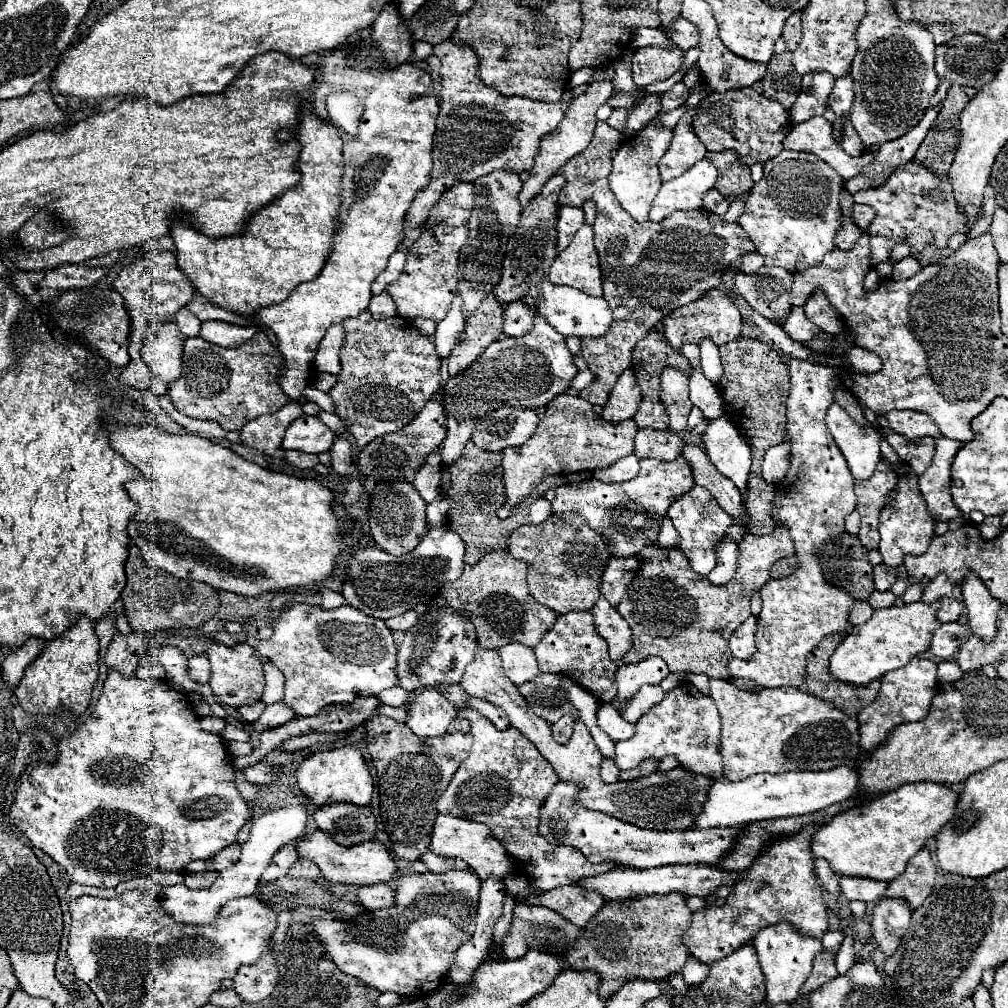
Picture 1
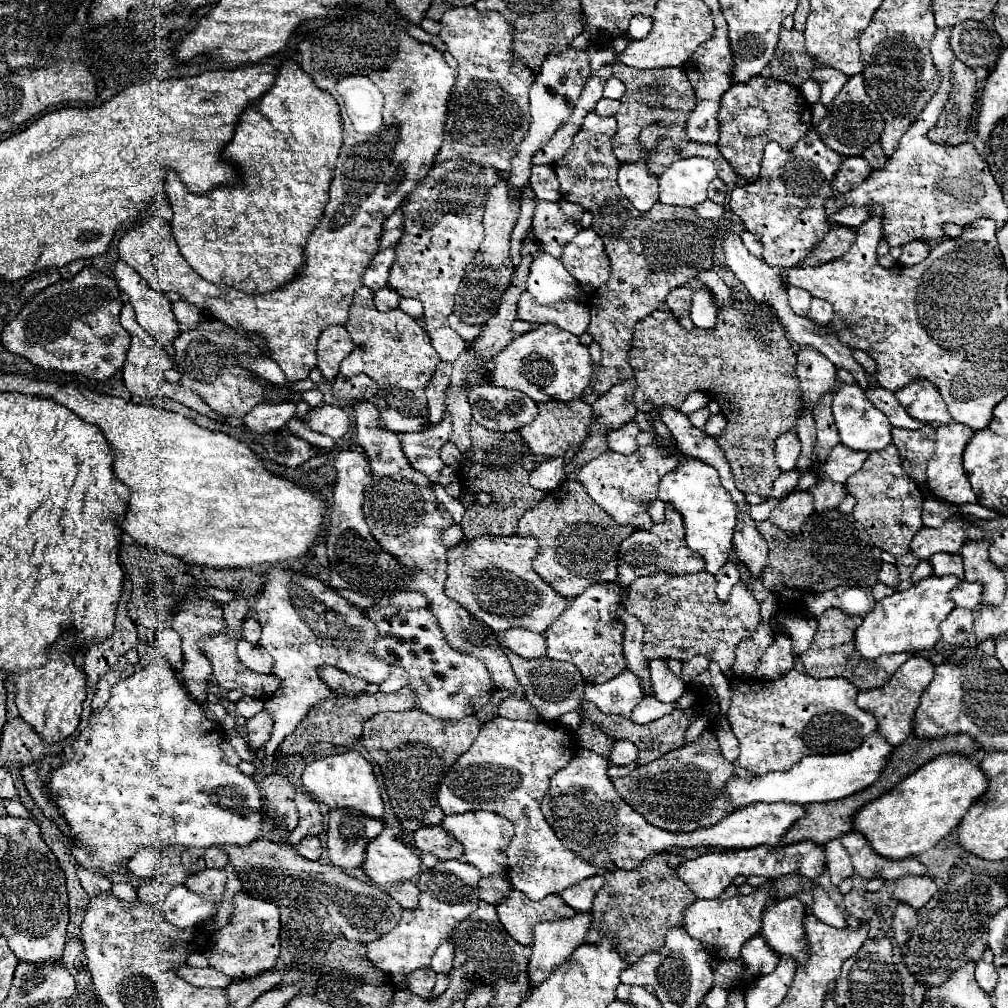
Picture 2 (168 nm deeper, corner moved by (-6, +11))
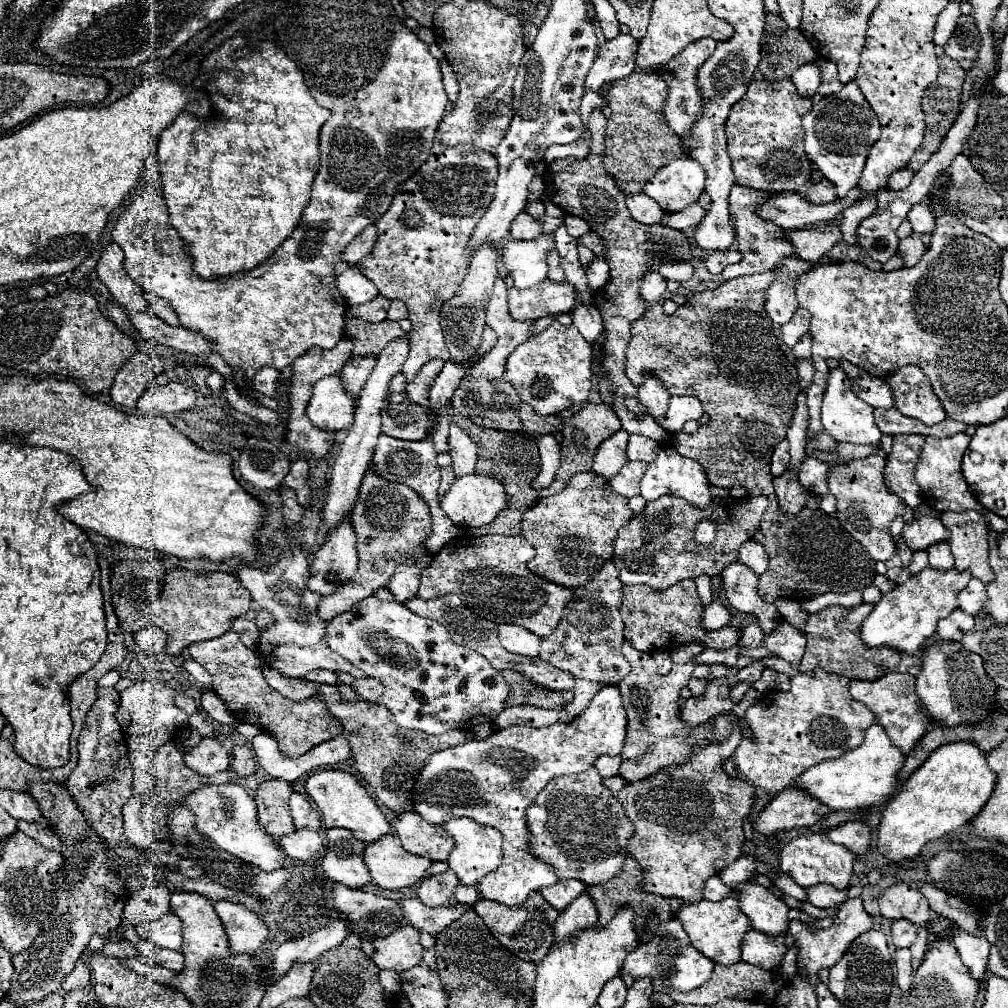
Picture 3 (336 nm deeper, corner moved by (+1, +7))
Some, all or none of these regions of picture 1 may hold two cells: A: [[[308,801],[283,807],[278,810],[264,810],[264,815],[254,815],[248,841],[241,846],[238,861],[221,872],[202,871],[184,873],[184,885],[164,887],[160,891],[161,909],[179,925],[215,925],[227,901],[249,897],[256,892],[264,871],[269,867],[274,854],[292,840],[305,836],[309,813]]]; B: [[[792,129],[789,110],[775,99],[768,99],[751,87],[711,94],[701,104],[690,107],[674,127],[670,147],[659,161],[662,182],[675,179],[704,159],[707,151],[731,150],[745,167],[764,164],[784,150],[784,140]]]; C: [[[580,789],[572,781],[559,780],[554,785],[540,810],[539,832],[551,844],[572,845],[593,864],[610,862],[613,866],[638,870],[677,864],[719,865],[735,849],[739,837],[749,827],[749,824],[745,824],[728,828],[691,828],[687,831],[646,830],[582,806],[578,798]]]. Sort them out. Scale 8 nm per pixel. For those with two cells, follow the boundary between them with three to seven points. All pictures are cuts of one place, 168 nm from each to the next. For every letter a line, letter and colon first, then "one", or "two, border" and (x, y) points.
A: two, border (219, 872), (215, 881), (207, 888), (194, 889), (184, 885)
B: two, border (701, 104), (695, 113), (692, 128), (707, 150)
C: one

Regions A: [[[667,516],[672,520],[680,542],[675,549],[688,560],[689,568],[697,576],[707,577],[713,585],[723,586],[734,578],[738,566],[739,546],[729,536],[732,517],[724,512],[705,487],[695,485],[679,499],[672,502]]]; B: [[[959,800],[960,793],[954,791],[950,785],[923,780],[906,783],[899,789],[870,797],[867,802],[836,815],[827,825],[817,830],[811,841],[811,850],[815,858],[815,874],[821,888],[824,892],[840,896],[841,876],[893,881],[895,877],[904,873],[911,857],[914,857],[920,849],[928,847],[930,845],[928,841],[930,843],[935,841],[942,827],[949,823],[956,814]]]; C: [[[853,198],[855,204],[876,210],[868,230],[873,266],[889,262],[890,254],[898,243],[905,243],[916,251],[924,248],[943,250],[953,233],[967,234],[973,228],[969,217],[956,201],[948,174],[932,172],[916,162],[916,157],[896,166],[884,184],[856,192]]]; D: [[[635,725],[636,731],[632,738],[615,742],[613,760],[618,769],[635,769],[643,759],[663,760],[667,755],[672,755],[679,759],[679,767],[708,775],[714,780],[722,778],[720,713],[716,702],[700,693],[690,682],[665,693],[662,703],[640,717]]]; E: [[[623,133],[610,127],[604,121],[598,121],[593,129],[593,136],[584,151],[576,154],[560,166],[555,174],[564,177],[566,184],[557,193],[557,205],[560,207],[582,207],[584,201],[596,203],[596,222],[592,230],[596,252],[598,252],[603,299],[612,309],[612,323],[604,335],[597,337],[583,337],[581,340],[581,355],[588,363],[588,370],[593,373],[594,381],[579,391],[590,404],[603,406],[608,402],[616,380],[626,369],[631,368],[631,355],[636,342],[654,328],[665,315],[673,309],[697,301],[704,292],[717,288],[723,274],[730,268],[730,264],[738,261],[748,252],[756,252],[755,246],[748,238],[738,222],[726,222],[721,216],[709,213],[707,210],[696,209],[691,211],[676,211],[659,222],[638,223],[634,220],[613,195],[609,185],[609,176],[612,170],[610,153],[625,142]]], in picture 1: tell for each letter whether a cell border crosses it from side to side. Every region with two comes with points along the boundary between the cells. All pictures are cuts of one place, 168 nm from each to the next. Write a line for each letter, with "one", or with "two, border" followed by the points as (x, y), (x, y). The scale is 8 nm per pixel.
A: two, border (728, 535), (718, 546), (715, 566), (707, 576)
B: two, border (815, 858), (824, 858), (841, 875)
C: one
D: one
E: one

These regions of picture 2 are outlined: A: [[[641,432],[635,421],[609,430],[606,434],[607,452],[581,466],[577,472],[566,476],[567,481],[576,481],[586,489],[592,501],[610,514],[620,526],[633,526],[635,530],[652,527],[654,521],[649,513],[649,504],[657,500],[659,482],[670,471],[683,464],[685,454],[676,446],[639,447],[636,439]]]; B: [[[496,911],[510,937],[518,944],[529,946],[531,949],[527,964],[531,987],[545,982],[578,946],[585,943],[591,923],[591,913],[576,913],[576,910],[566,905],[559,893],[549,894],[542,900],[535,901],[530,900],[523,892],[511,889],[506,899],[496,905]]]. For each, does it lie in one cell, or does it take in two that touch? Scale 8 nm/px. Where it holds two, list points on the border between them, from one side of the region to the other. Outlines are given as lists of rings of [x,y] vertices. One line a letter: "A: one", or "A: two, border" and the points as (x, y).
A: two, border (639, 449), (628, 454), (613, 450), (607, 451)
B: two, border (576, 914), (554, 921), (539, 922), (532, 929), (532, 938), (529, 945)

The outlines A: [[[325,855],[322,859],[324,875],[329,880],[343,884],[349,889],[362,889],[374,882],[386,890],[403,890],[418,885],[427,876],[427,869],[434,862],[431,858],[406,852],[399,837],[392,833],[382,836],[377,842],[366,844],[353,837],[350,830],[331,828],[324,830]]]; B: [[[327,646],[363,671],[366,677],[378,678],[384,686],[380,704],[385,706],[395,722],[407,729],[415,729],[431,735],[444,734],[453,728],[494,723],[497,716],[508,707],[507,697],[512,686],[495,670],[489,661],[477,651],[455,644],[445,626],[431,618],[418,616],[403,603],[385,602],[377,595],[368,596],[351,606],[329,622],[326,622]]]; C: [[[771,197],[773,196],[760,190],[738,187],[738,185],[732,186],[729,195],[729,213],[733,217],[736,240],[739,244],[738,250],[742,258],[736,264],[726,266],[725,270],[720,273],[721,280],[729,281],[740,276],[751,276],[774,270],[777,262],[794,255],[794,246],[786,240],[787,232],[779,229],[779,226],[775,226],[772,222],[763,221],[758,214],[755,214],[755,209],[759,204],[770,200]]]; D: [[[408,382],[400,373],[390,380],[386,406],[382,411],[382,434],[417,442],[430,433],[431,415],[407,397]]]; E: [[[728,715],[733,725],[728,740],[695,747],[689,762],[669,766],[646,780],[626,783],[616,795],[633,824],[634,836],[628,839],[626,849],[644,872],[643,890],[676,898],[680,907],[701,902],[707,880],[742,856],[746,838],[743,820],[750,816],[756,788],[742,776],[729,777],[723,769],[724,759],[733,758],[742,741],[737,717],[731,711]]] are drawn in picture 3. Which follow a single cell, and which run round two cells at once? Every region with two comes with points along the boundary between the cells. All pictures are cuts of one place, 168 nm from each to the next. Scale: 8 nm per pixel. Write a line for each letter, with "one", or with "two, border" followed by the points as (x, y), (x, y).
A: two, border (368, 845), (363, 850), (363, 861), (372, 880)
B: one
C: one
D: one
E: one

